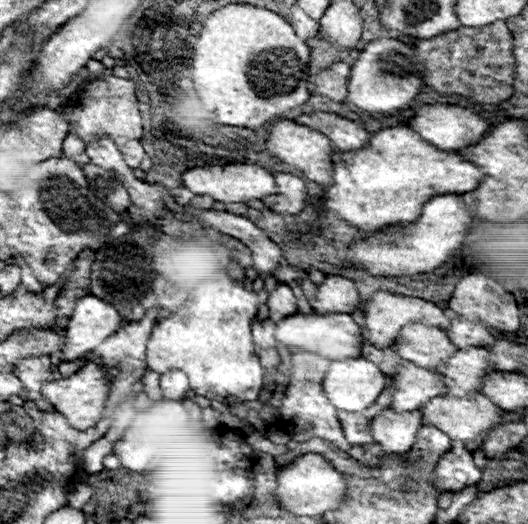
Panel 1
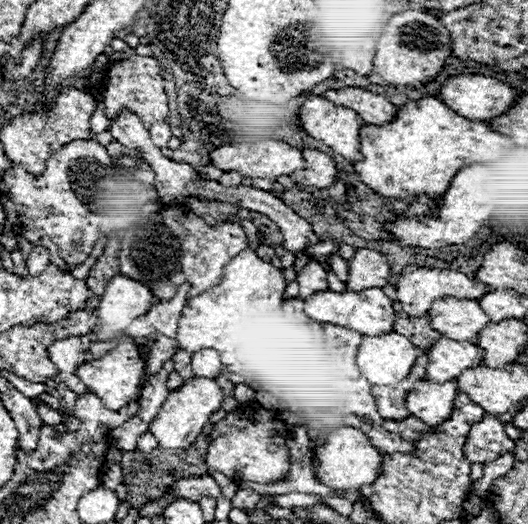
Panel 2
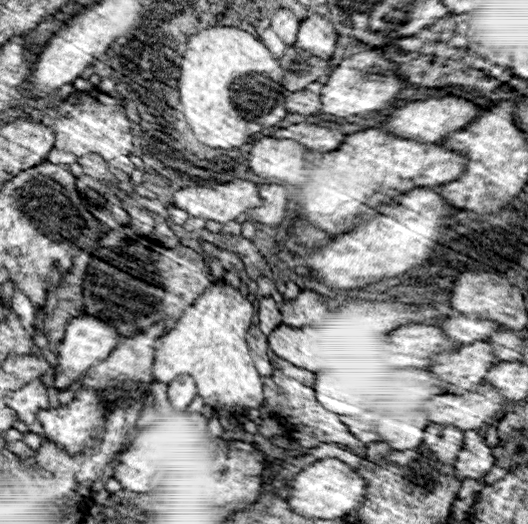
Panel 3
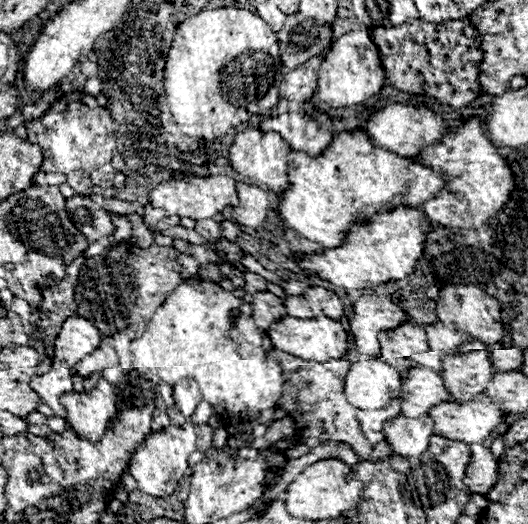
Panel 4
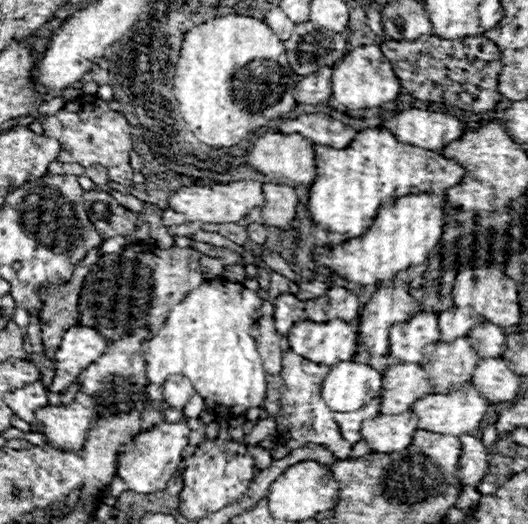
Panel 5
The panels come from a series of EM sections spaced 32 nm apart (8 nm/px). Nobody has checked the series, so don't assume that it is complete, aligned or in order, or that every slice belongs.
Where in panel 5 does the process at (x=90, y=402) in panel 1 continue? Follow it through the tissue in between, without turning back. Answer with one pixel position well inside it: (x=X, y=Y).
(x=64, y=427)

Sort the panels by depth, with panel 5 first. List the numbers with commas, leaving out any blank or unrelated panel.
5, 4, 3, 1, 2

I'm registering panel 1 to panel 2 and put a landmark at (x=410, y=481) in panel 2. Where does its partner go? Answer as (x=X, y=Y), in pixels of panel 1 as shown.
(x=375, y=509)

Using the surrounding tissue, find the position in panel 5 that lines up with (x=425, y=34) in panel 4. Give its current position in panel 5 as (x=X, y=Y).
(x=441, y=50)

